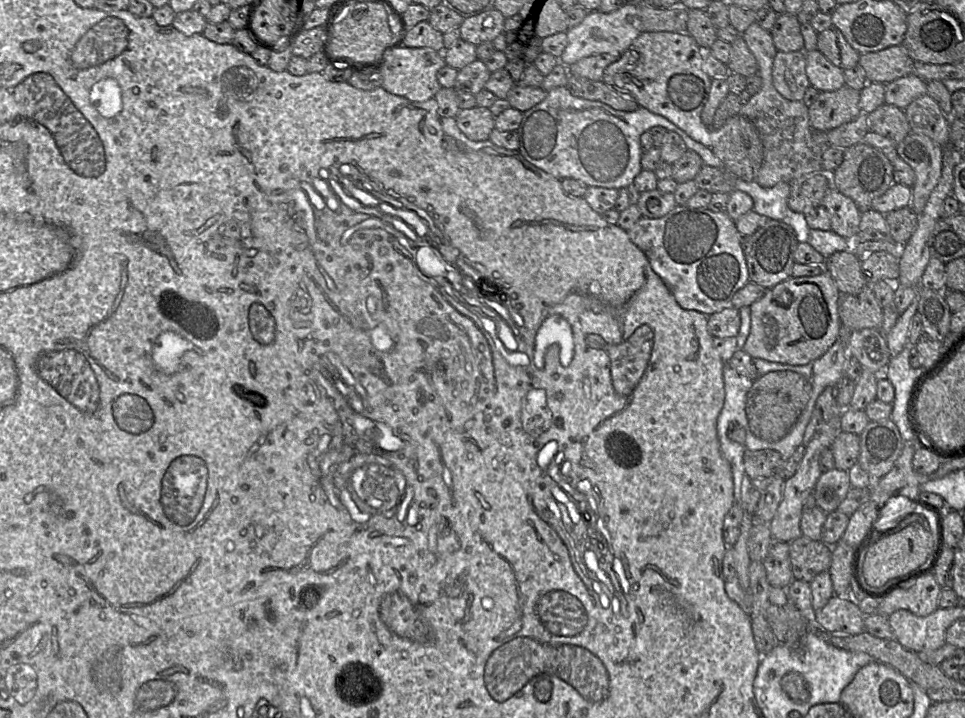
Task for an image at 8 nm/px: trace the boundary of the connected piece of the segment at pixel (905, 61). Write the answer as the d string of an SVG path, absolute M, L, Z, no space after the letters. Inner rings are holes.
M902 45L860 55L859 66L864 70L868 83L888 84L898 78L914 73L915 61Z

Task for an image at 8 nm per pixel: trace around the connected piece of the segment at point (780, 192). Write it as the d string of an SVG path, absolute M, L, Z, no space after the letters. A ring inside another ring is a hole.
M735 179L734 189L745 192L752 198L752 211L757 214L785 223L797 223L798 217L788 207L789 183L781 182L773 187L764 188L755 181L744 182Z

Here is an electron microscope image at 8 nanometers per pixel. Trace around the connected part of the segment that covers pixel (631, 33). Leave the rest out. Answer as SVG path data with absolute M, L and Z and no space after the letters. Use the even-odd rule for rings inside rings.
M626 3L617 11L608 14L600 11L589 12L581 24L569 29L566 34L568 44L559 58L560 64L566 67L594 55L623 54L641 34L637 6L635 3Z

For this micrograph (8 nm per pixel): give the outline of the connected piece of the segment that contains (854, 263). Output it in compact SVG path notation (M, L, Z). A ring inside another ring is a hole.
M851 251L833 253L825 259L823 267L831 275L840 294L855 295L869 286L861 272L860 257Z

